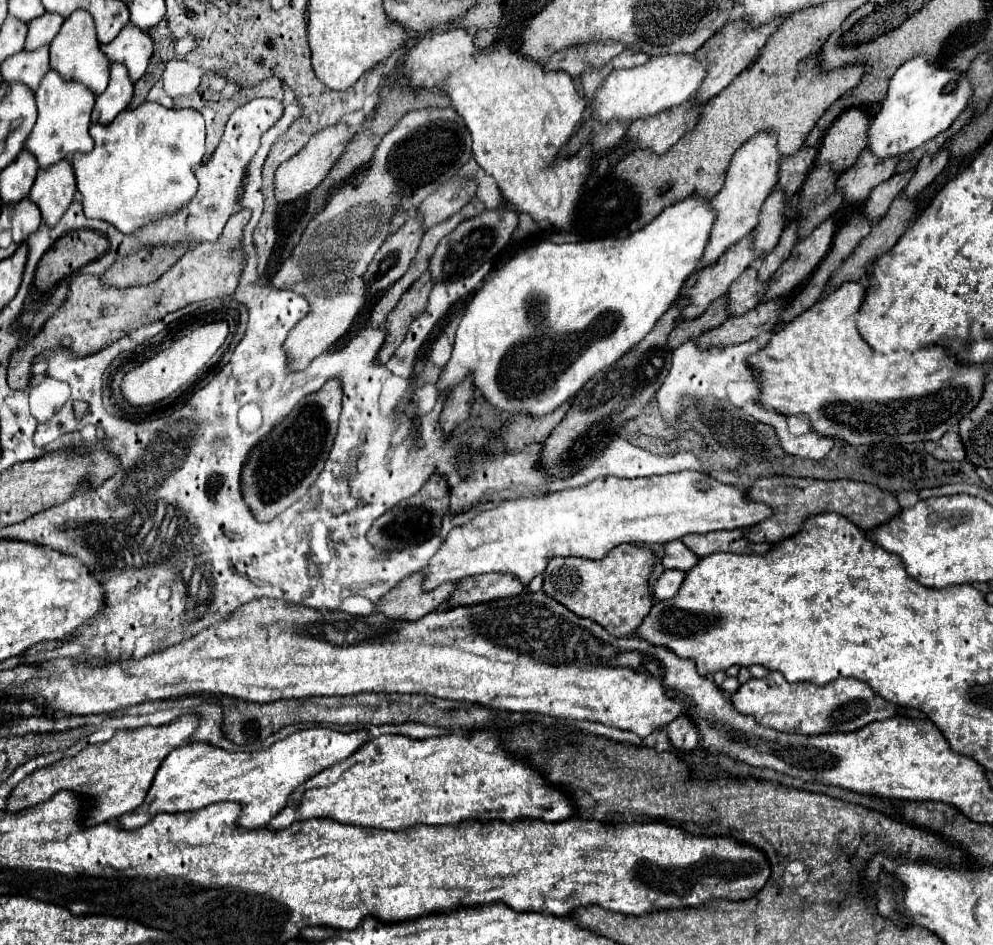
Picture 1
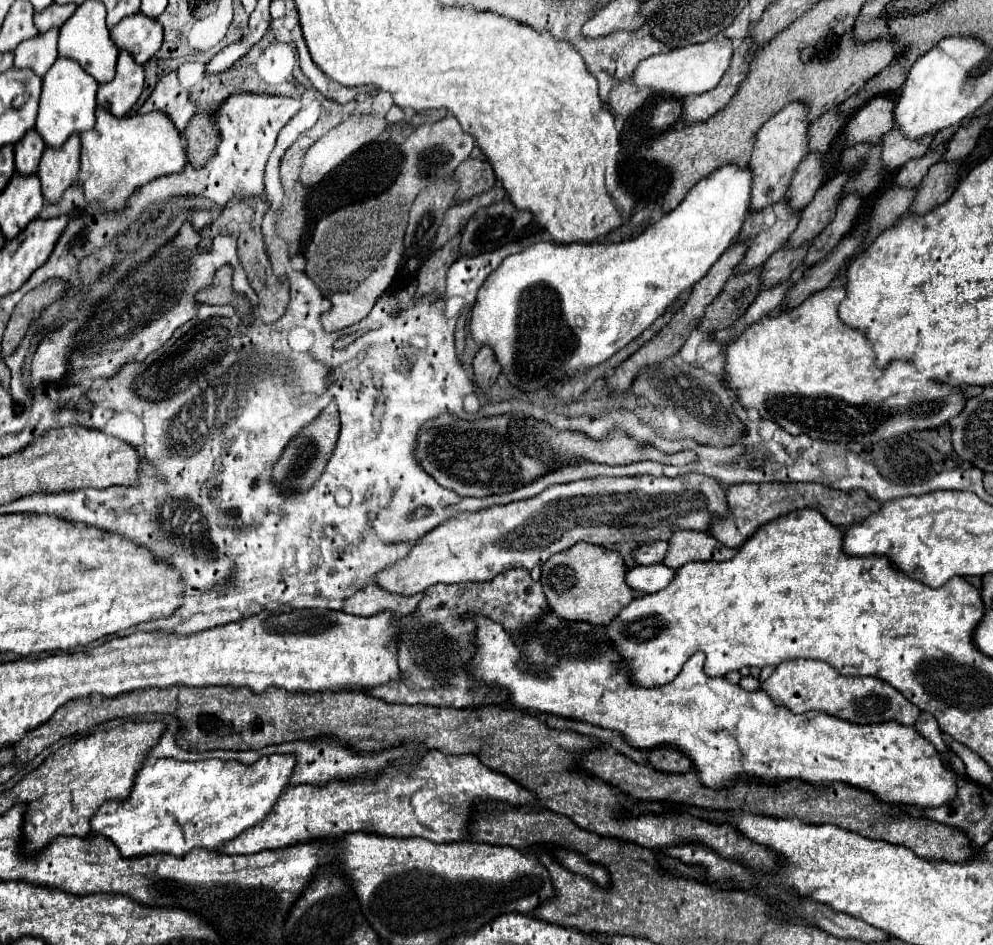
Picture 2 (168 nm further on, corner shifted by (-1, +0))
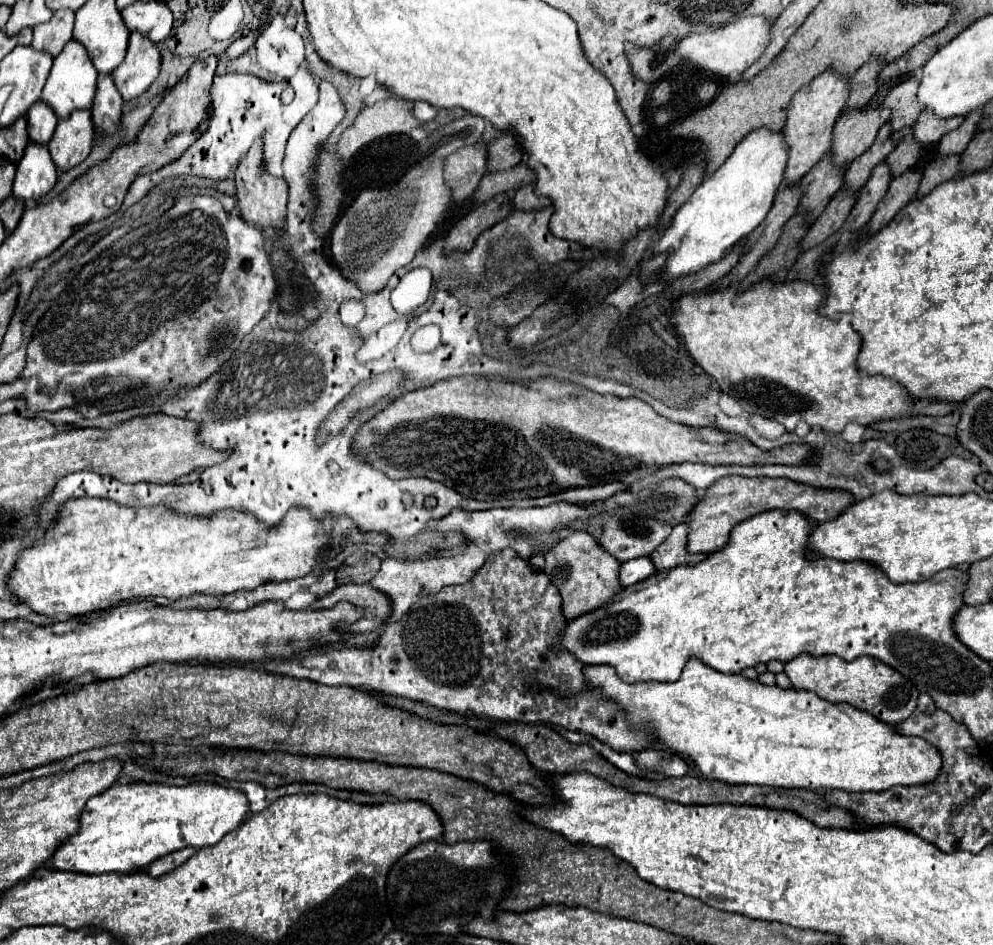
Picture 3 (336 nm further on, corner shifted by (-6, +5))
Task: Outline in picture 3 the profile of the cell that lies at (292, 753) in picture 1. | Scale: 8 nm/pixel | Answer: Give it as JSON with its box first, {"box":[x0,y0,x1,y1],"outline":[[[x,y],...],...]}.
{"box":[47,782,249,874],"outline":[[[115,782],[105,792],[87,800],[79,814],[79,830],[69,836],[57,850],[55,856],[47,860],[47,866],[61,872],[83,872],[83,874],[103,874],[103,872],[137,872],[147,868],[157,858],[163,858],[181,848],[193,846],[203,848],[217,844],[227,832],[235,830],[247,816],[249,804],[247,796],[239,790],[223,788],[209,782],[197,782],[187,786],[165,786],[165,784],[143,784]]]}

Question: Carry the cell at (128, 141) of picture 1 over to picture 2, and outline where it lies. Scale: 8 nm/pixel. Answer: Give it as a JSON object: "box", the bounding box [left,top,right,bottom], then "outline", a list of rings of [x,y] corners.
{"box":[80,109,188,215],"outline":[[[96,109],[96,125],[92,131],[84,131],[80,135],[82,139],[82,157],[80,157],[80,171],[82,171],[82,187],[88,207],[98,207],[104,215],[122,213],[128,205],[128,199],[146,183],[184,171],[188,165],[186,155],[186,141],[182,141],[182,133],[176,129],[176,125],[168,119],[162,111],[150,111],[146,115],[128,115],[128,117],[114,117],[108,115],[104,109]]]}

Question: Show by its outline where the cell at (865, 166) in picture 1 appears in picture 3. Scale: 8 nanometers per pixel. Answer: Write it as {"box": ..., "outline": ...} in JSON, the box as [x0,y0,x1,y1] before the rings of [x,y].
{"box":[915,110,965,144],"outline":[[[923,110],[917,124],[915,124],[915,138],[923,144],[935,144],[939,142],[945,134],[951,130],[959,128],[963,124],[965,116],[955,116],[955,118],[935,118],[929,110]]]}

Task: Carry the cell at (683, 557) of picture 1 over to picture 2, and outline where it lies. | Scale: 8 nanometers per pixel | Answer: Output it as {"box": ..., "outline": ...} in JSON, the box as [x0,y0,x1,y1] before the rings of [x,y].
{"box":[634,543,668,565],"outline":[[[650,543],[650,545],[640,545],[634,559],[640,565],[656,565],[662,563],[668,551],[668,543]]]}

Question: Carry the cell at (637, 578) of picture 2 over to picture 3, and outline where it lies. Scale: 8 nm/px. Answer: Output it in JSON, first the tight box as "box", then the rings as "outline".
{"box":[619,558,655,586],"outline":[[[633,558],[631,562],[625,562],[619,566],[621,586],[631,586],[635,582],[641,582],[649,578],[649,574],[655,574],[655,566],[649,558]]]}

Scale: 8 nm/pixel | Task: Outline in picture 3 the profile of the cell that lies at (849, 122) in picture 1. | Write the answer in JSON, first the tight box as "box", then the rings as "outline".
{"box":[883,78,923,130],"outline":[[[909,78],[905,82],[901,82],[899,86],[895,86],[883,106],[891,108],[893,114],[891,114],[891,124],[893,124],[893,130],[901,130],[905,126],[913,126],[919,118],[919,114],[923,112],[923,104],[917,102],[915,94],[917,94],[917,88],[919,88],[919,80],[915,78]]]}

